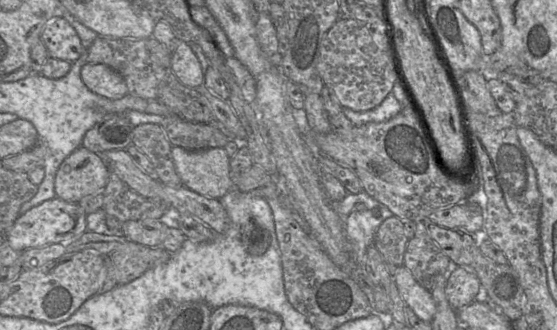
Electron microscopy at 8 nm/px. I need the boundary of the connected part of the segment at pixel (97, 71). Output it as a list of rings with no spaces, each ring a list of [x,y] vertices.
[[[86,63],[80,71],[81,79],[92,92],[108,99],[119,99],[128,94],[124,78],[105,64]]]

